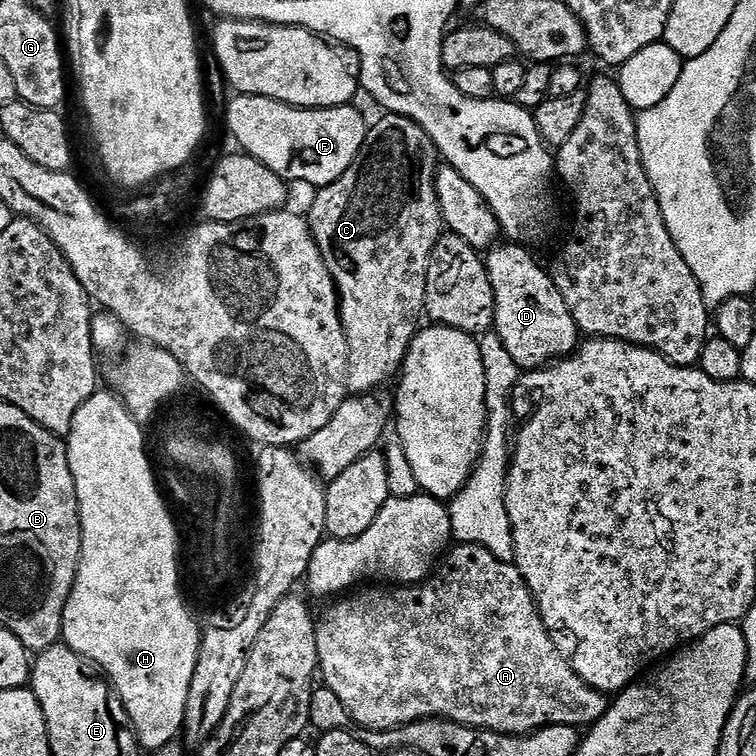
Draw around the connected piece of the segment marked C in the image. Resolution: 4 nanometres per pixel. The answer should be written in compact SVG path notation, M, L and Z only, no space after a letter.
M384 114L381 117L377 124L373 123L369 127L366 142L362 146L358 158L354 158L350 170L346 170L346 174L342 174L342 178L338 178L334 183L319 189L315 193L316 197L312 200L312 209L306 212L308 225L314 234L314 242L320 247L320 253L324 256L326 266L336 283L336 292L340 296L340 317L342 318L342 326L346 330L346 342L348 343L348 386L356 394L372 394L380 390L376 388L382 387L383 384L390 383L389 385L391 385L403 369L410 342L420 331L422 321L426 316L424 311L426 274L430 270L430 258L434 246L440 240L442 229L445 227L444 215L440 212L440 203L436 193L438 153L430 134L426 134L426 130L422 130L422 126L418 126L413 120L405 116Z

